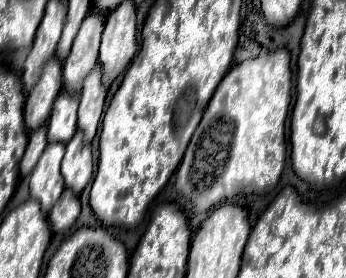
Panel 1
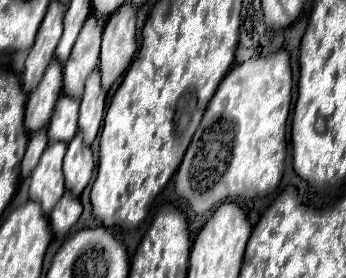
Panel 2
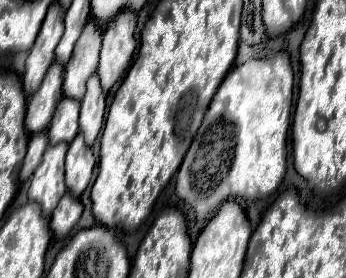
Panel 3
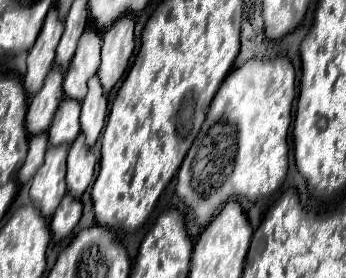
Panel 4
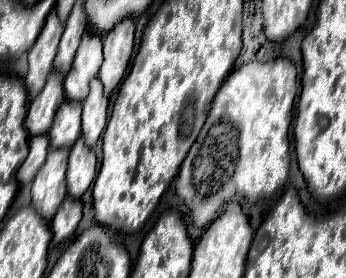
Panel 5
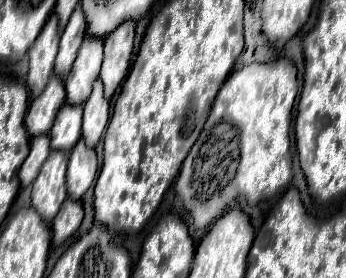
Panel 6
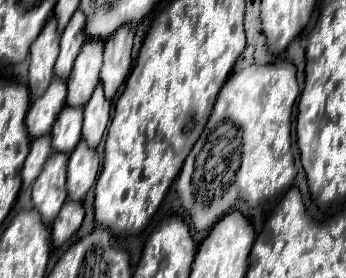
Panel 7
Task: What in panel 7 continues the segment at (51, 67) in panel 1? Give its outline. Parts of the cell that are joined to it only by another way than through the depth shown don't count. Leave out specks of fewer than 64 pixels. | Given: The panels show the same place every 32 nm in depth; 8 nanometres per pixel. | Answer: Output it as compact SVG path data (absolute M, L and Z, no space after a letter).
M54 78L50 88L44 92L44 96L40 96L40 100L36 100L30 106L28 116L26 116L26 128L28 128L32 138L50 134L56 116L64 108L66 90L68 90L66 82L60 78Z

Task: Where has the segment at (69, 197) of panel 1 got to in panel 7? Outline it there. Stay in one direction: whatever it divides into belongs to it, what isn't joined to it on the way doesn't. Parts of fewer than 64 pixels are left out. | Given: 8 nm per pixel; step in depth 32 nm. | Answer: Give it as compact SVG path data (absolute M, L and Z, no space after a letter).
M68 200L68 204L64 204L64 208L60 210L60 216L54 220L52 244L54 246L62 246L80 228L82 220L84 220L82 204Z

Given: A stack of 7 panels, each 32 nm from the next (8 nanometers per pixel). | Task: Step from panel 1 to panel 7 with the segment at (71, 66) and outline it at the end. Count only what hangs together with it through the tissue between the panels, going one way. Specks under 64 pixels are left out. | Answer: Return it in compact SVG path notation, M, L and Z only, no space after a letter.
M102 40L84 42L80 56L76 58L72 76L68 78L68 96L66 96L68 106L84 106L90 100L96 84L100 82L98 74L102 66L102 50L104 50Z

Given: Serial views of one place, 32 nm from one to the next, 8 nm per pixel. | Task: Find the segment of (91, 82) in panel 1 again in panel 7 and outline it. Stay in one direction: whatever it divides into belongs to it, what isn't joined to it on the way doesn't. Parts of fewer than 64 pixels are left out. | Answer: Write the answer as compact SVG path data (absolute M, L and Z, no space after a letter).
M98 84L90 102L84 106L84 128L82 138L88 142L90 148L96 148L104 136L104 130L110 122L110 100L104 98L102 86Z

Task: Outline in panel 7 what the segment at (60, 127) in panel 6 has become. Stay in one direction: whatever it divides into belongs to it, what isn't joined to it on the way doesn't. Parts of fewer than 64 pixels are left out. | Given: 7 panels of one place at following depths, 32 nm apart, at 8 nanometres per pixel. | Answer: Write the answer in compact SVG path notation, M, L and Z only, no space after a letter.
M66 106L52 128L52 150L70 154L82 138L82 108Z

